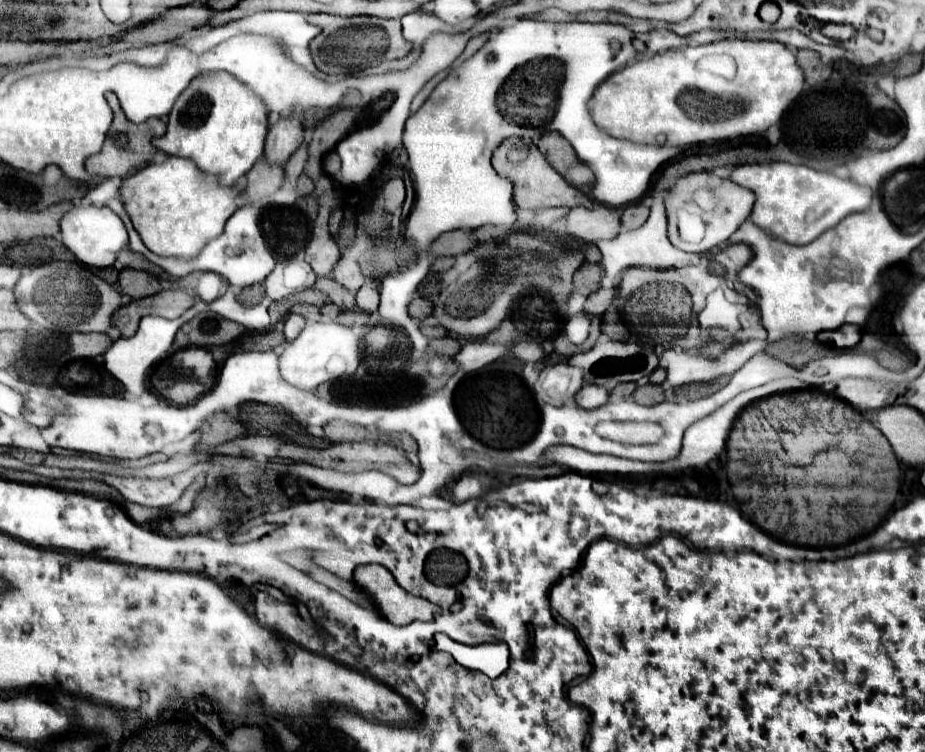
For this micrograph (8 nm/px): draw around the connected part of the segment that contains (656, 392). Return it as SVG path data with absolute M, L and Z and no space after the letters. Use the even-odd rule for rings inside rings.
M643 384L635 390L635 402L643 406L653 406L665 400L665 390L657 384Z

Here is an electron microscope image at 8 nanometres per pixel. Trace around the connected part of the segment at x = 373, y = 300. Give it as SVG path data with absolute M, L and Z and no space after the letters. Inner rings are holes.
M367 280L357 292L357 308L365 312L377 312L377 306L379 306L379 288L375 286L375 280Z

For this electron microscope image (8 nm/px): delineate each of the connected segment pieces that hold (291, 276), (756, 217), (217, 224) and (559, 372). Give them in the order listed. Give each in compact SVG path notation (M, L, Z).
M289 258L275 266L275 270L265 278L263 286L267 298L283 300L291 294L313 288L315 282L317 282L317 274L313 274L313 268L305 260Z
M769 162L769 164L745 164L731 172L731 180L755 192L755 206L751 220L767 234L781 238L789 244L809 244L829 228L835 228L843 218L853 212L865 212L871 208L873 190L859 186L853 180L839 178L829 172L815 172L813 168Z
M169 156L161 164L149 164L137 170L135 174L127 176L121 184L121 196L123 196L125 210L135 230L139 232L143 244L159 256L175 256L175 258L193 258L211 238L219 236L223 232L225 222L241 206L241 194L243 194L241 186L237 184L221 186L217 178L213 178L213 174L205 174L197 170L193 160L177 158L177 156Z
M555 364L547 366L541 372L539 380L535 382L535 392L551 406L563 406L565 402L575 398L577 390L581 390L583 384L585 376L581 374L581 370L567 364Z

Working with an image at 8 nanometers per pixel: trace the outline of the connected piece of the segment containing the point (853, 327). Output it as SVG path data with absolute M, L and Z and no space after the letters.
M845 324L837 330L819 332L817 340L823 344L833 344L837 348L855 348L861 340L861 328L857 324Z

